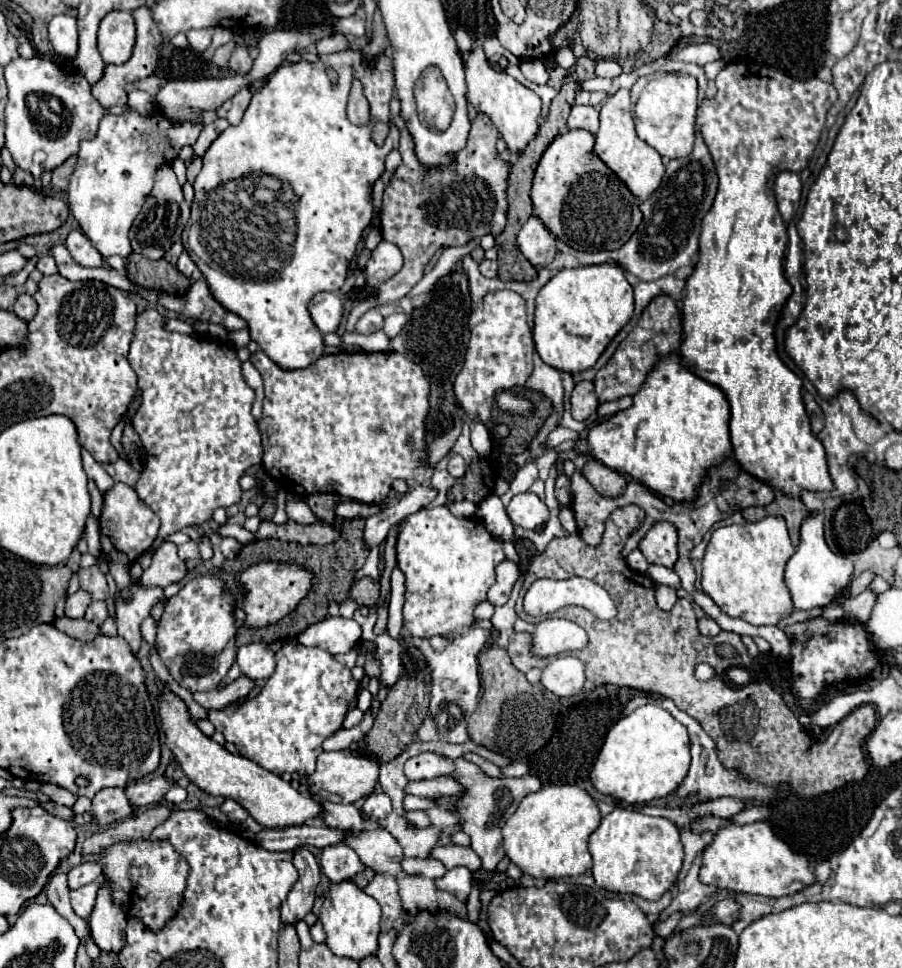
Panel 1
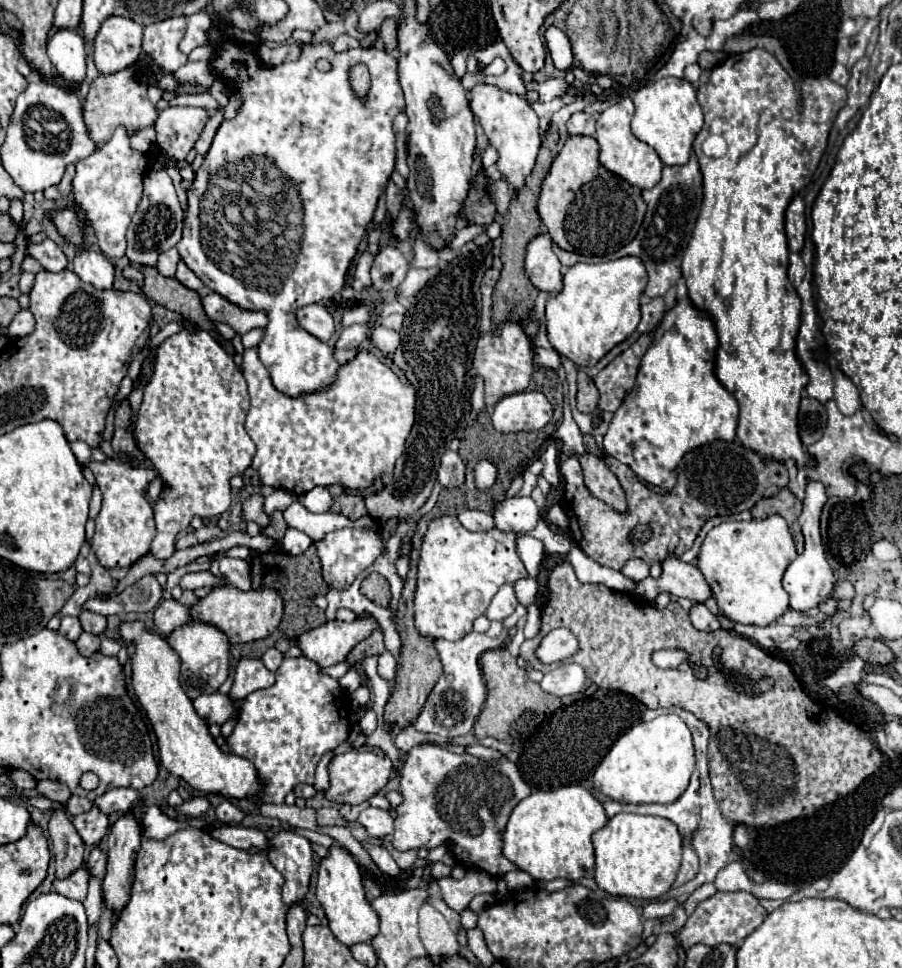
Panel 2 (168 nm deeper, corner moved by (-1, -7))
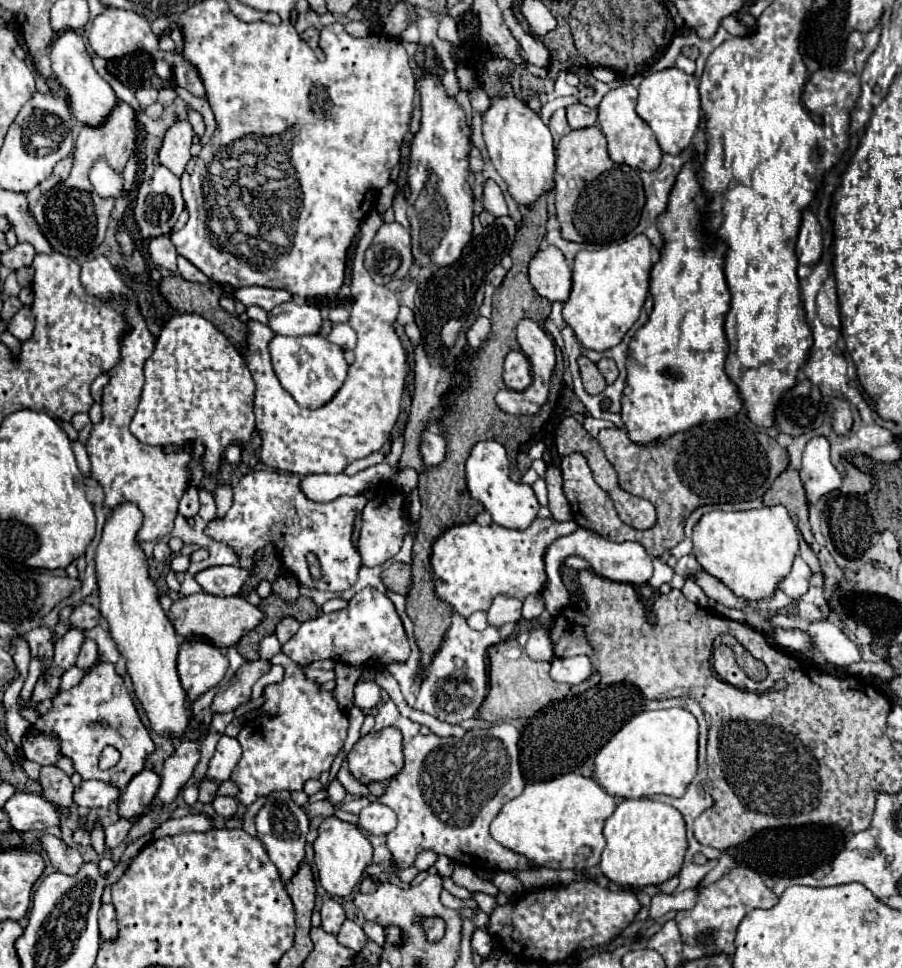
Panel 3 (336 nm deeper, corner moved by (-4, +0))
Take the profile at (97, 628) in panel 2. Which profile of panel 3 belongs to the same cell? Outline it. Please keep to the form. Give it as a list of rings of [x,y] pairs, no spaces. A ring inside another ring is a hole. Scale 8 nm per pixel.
[[[79,604],[79,606],[73,610],[69,622],[71,622],[73,626],[77,626],[77,628],[91,630],[91,628],[95,628],[95,626],[99,626],[99,624],[103,622],[103,616],[101,616],[101,612],[99,612],[97,608],[93,608],[91,604]]]

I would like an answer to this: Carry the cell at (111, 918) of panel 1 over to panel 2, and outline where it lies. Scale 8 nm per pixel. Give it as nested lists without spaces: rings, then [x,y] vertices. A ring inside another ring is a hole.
[[[134,813],[120,815],[120,819],[110,827],[110,835],[108,835],[108,869],[106,869],[106,877],[102,881],[102,887],[104,887],[104,899],[106,899],[108,907],[112,907],[112,911],[122,909],[126,905],[126,901],[130,899],[130,885],[134,881],[134,857],[138,853],[140,837],[142,837],[140,823],[138,823]]]

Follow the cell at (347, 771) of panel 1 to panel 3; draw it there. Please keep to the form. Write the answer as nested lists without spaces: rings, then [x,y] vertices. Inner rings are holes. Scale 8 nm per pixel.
[[[383,728],[381,732],[359,738],[347,754],[349,772],[361,784],[383,782],[397,776],[403,766],[401,738],[401,732],[395,728]]]

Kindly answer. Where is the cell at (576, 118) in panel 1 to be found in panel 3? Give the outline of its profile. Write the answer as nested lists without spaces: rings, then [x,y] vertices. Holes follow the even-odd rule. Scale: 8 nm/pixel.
[[[577,102],[567,108],[567,120],[571,128],[589,128],[597,122],[597,110],[591,110],[585,104]]]

